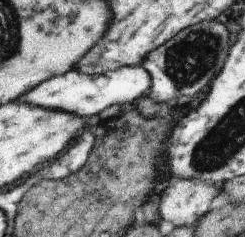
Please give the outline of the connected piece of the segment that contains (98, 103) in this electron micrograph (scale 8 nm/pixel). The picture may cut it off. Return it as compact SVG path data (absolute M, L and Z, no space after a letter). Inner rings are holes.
M124 66L115 72L108 72L100 74L100 77L88 77L76 71L70 71L68 75L60 75L60 77L52 77L50 81L40 83L40 87L32 89L23 93L16 101L21 104L30 104L47 110L62 110L82 118L91 118L92 116L100 116L100 114L113 105L126 105L126 103L138 103L139 100L150 91L152 87L152 79L150 79L150 72L146 68L140 66Z

